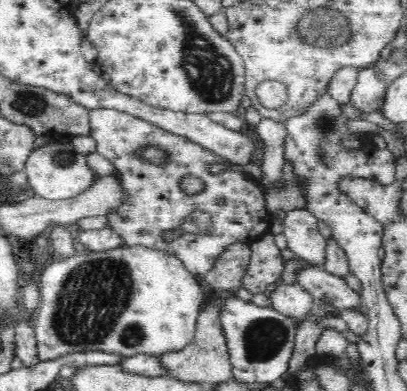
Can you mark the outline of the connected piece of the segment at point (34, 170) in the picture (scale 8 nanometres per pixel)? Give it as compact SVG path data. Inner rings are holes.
M70 141L66 143L66 146L64 144L44 144L38 148L32 146L23 162L23 172L26 174L27 184L35 196L46 200L74 198L82 194L96 180L95 172L86 163L86 156L77 153Z

